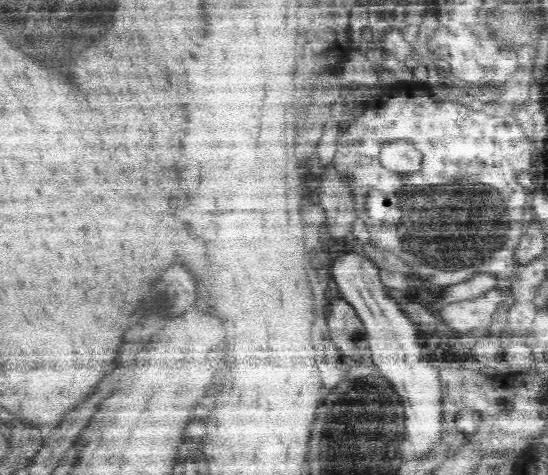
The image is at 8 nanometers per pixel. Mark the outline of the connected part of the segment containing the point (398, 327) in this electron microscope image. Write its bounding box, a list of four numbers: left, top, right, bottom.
[328,249,444,457]

